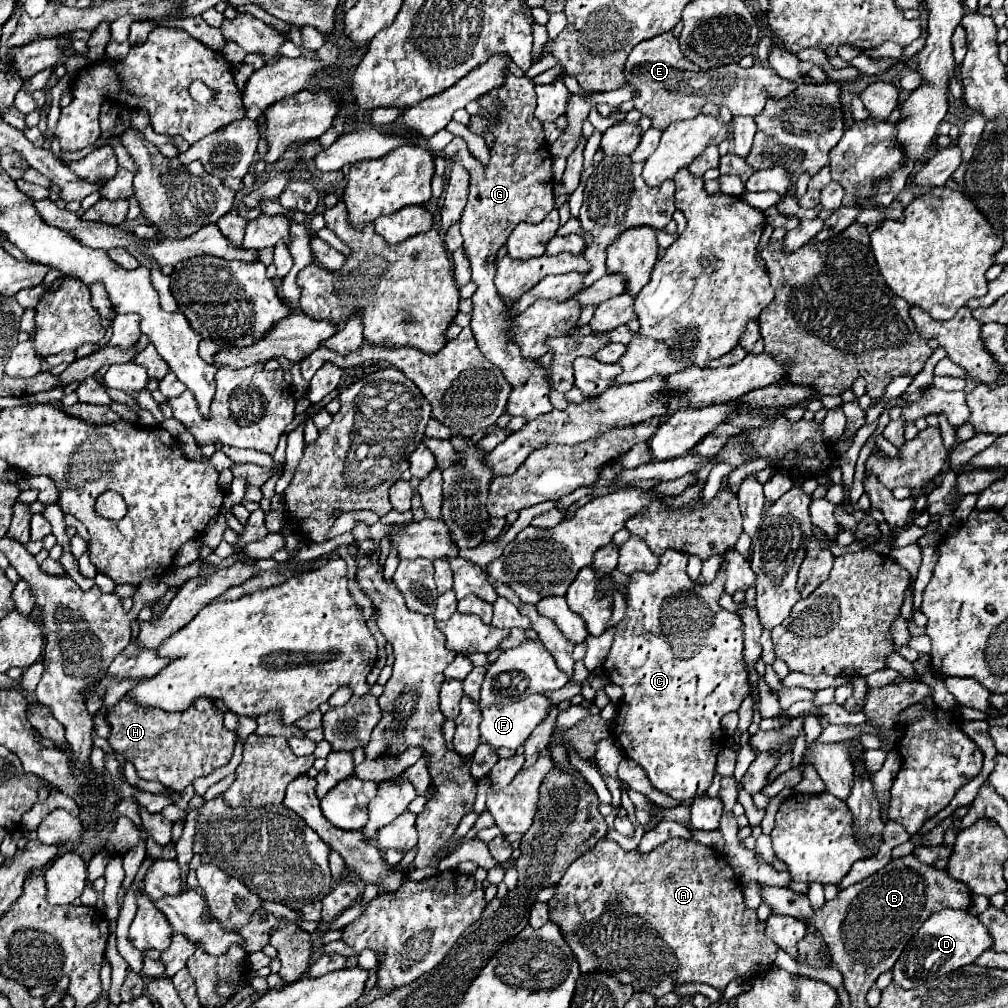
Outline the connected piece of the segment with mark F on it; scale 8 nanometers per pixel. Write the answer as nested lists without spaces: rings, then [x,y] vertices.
[[[530,695],[516,703],[494,703],[482,707],[482,721],[480,721],[480,743],[490,747],[506,747],[506,749],[518,749],[534,731],[534,727],[546,717],[548,707],[552,703],[544,695]]]

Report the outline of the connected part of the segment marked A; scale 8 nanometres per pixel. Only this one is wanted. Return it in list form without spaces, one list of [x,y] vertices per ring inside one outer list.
[[[680,837],[668,839],[650,853],[624,851],[610,839],[598,841],[568,867],[548,905],[550,921],[560,925],[582,973],[604,971],[632,985],[634,991],[646,991],[654,997],[670,993],[674,985],[684,981],[700,981],[724,991],[740,975],[768,971],[778,951],[778,945],[764,935],[766,921],[760,921],[756,911],[746,907],[742,885],[722,855]]]

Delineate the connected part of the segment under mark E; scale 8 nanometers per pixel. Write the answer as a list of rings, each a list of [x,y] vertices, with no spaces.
[[[672,33],[658,35],[638,45],[626,61],[626,75],[630,77],[630,85],[638,89],[634,107],[642,115],[648,115],[656,129],[666,129],[666,125],[670,125],[672,121],[694,119],[700,113],[702,105],[710,101],[718,107],[728,105],[734,115],[756,117],[764,109],[766,99],[784,99],[796,91],[796,83],[778,77],[772,67],[764,67],[758,63],[750,69],[742,69],[740,65],[736,65],[734,79],[728,75],[708,75],[704,69],[698,69],[698,65],[682,57],[682,51],[678,49],[678,37],[674,37]]]

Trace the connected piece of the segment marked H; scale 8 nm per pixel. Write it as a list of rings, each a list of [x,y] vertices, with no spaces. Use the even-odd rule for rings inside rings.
[[[126,695],[108,711],[106,719],[112,727],[110,747],[126,755],[142,779],[160,781],[168,789],[186,789],[194,779],[226,765],[236,745],[236,733],[224,727],[224,713],[206,697],[194,701],[182,713],[166,713],[142,707]]]

